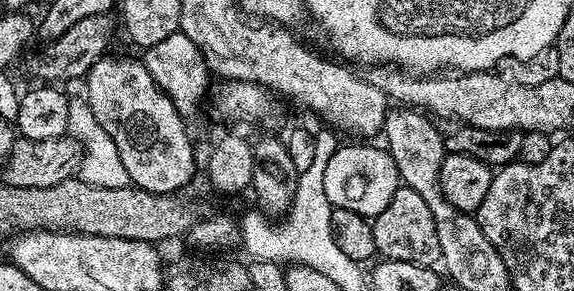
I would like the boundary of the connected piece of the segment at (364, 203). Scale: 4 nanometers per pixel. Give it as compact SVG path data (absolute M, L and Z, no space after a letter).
M343 144L328 160L324 172L324 191L336 209L356 211L362 217L378 217L401 186L400 175L389 152L370 145Z

